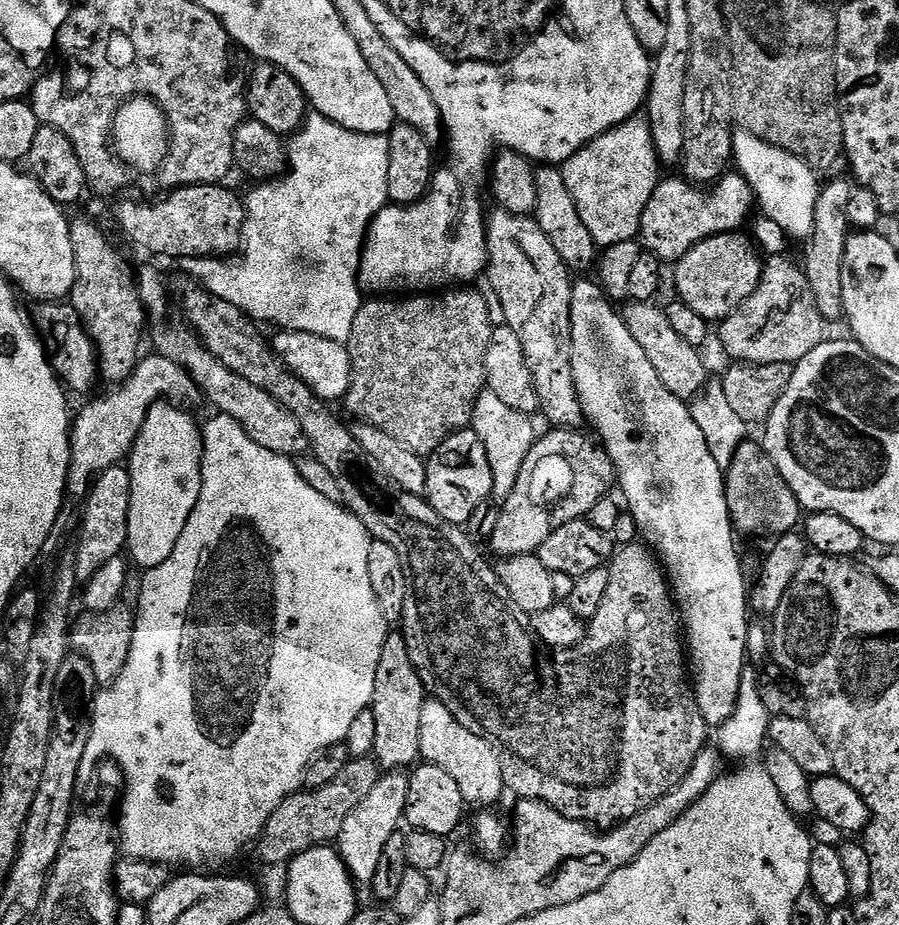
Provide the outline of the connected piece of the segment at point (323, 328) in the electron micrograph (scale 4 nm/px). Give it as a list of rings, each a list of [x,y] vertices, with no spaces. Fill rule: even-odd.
[[[312,114],[307,117],[307,119],[303,123],[303,127],[300,128],[295,135],[291,137],[290,143],[287,145],[286,151],[288,153],[288,167],[287,167],[287,175],[283,177],[282,182],[284,184],[276,183],[276,182],[264,182],[259,186],[253,187],[256,188],[253,190],[249,196],[246,196],[246,215],[244,218],[244,235],[242,237],[242,251],[239,254],[233,255],[231,258],[192,258],[187,261],[188,268],[186,268],[187,275],[195,277],[196,280],[200,282],[203,286],[205,286],[209,291],[211,291],[218,298],[225,299],[226,302],[233,303],[234,306],[238,307],[247,315],[251,317],[252,320],[256,322],[262,322],[265,320],[268,324],[277,324],[280,328],[289,328],[292,334],[298,332],[305,332],[308,336],[321,336],[322,338],[326,338],[327,340],[333,342],[344,342],[347,341],[348,335],[350,334],[350,330],[354,326],[354,318],[358,314],[358,310],[360,309],[362,303],[362,289],[360,286],[360,281],[358,279],[360,275],[360,254],[364,246],[365,239],[368,234],[368,228],[372,225],[372,219],[376,217],[380,211],[384,209],[384,207],[389,203],[388,199],[388,175],[390,174],[390,142],[388,141],[387,136],[367,136],[366,134],[358,134],[357,132],[351,132],[350,130],[346,130],[342,126],[338,126],[332,120],[326,119],[325,116],[321,116],[319,114]]]

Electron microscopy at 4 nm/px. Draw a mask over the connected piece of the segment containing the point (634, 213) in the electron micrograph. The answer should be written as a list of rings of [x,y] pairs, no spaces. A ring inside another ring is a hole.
[[[643,115],[622,122],[594,138],[562,165],[566,190],[574,200],[578,218],[601,249],[635,241],[640,234],[646,202],[662,179],[662,165],[652,141],[651,126]]]

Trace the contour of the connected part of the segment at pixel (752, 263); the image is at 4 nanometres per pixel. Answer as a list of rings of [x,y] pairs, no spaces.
[[[725,234],[723,236],[711,236],[702,242],[698,242],[693,248],[678,261],[675,261],[677,270],[677,294],[679,301],[690,306],[695,314],[698,314],[707,322],[723,322],[760,284],[762,260],[752,256],[750,249],[744,245],[740,234]]]

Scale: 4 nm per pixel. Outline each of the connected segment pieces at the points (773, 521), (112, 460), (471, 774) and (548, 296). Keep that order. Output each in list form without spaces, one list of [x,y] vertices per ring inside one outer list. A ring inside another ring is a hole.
[[[745,438],[737,446],[733,462],[726,468],[724,477],[724,497],[728,503],[728,513],[732,527],[741,537],[772,536],[788,534],[801,523],[802,509],[796,495],[788,488],[788,483],[776,473],[772,460],[763,443],[756,444]]]
[[[157,354],[145,355],[135,370],[131,372],[130,378],[124,380],[119,386],[113,387],[109,396],[104,396],[101,400],[89,399],[84,409],[80,413],[75,413],[74,423],[70,428],[72,438],[72,457],[68,463],[68,490],[67,495],[72,496],[77,502],[83,502],[88,499],[89,491],[97,476],[100,476],[106,470],[117,467],[131,453],[136,445],[136,439],[140,437],[140,431],[144,425],[144,419],[148,416],[149,410],[165,398],[174,396],[188,396],[194,392],[194,383],[189,374],[172,360]]]
[[[439,698],[425,699],[422,706],[422,730],[418,730],[418,738],[421,757],[450,774],[458,786],[459,799],[463,803],[465,800],[468,804],[492,806],[500,795],[505,795],[499,751],[479,731],[467,728],[445,701]]]
[[[501,208],[495,211],[486,220],[486,281],[498,298],[505,327],[513,337],[519,338],[524,328],[531,331],[531,341],[519,342],[518,346],[524,358],[534,358],[526,360],[526,369],[537,392],[541,413],[545,414],[551,427],[579,429],[585,423],[585,418],[573,380],[570,306],[574,282],[571,271],[535,217],[516,215]],[[540,331],[544,338],[541,338]]]

